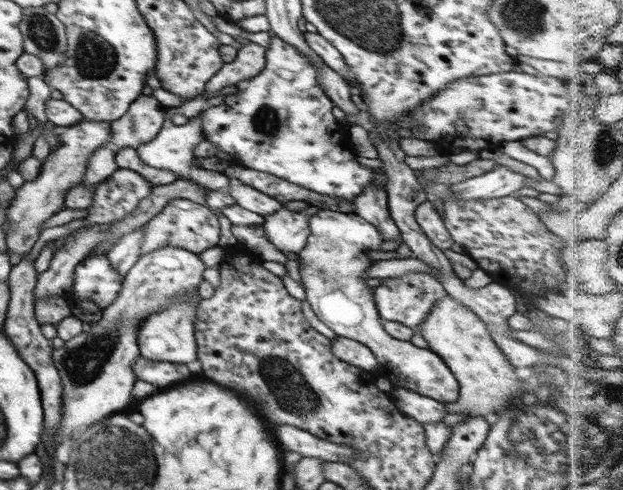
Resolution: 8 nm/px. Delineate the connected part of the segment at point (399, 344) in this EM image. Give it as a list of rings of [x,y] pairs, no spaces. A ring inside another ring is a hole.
[[[320,209],[316,214],[309,216],[309,229],[307,243],[298,253],[298,262],[301,264],[299,273],[304,283],[302,286],[305,288],[306,300],[314,314],[337,335],[365,344],[376,356],[380,373],[389,377],[393,388],[405,388],[441,403],[456,402],[459,397],[459,382],[444,360],[440,359],[434,351],[416,347],[410,341],[396,340],[384,330],[383,320],[373,299],[373,288],[364,283],[369,278],[367,276],[369,264],[376,262],[370,261],[368,253],[384,252],[380,249],[380,244],[384,241],[383,236],[376,230],[375,225],[354,212],[343,213]]]

